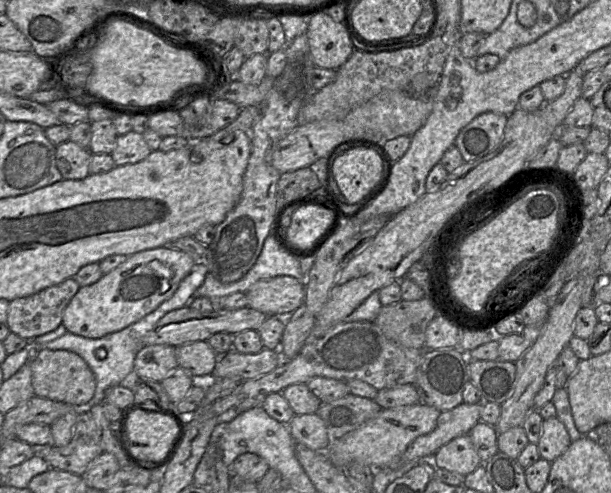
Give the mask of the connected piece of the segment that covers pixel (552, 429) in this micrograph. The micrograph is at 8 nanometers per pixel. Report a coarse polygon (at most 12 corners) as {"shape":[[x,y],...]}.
{"shape":[[557,417],[543,420],[536,444],[552,463],[571,442]]}

